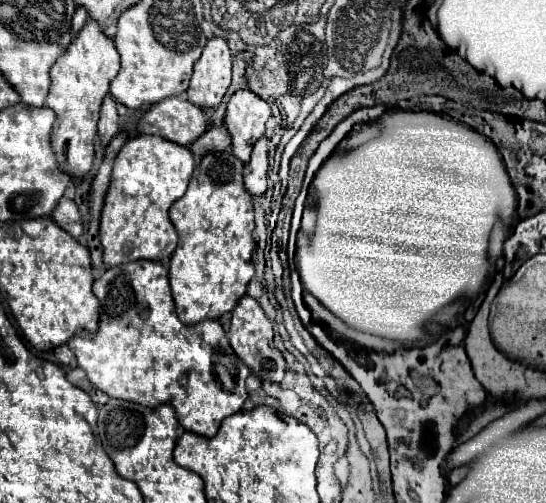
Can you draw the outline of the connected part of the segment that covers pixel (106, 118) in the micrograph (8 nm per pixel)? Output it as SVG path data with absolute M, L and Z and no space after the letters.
M107 95L103 99L101 105L101 113L99 113L99 139L103 143L109 143L113 139L113 135L117 135L119 131L119 115L117 115L117 101Z

